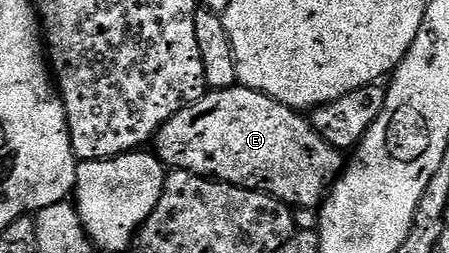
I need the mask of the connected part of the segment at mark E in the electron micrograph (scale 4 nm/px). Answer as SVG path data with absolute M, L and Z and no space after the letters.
M235 85L223 91L207 90L206 95L200 97L200 101L180 109L180 113L176 113L168 121L164 121L162 128L156 132L152 140L152 151L167 168L187 171L193 175L203 175L205 179L217 179L219 183L231 183L234 187L243 187L249 191L263 191L266 195L271 195L282 203L287 203L292 209L299 209L298 207L321 208L328 194L328 184L338 178L344 167L343 152L328 146L324 137L320 137L320 133L316 133L316 129L310 124L310 120L305 114L299 113L295 108L284 105L264 93L253 91L241 85Z

